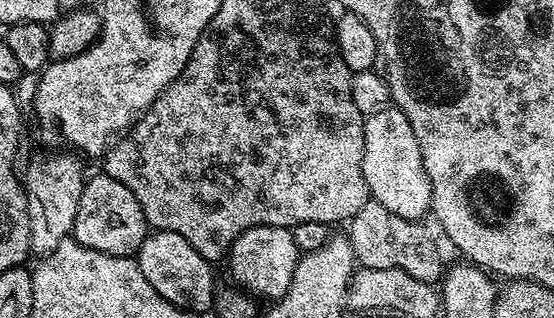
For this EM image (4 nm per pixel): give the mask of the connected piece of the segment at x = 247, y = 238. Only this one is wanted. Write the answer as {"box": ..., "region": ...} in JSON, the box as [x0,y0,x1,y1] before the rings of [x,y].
{"box":[226,226,302,300],"region":[[[259,226],[242,232],[232,241],[232,246],[226,255],[228,262],[228,274],[233,278],[237,287],[243,288],[249,295],[261,294],[267,300],[279,300],[290,288],[294,280],[294,268],[300,265],[302,251],[294,244],[294,236],[291,229],[286,226]]]}

